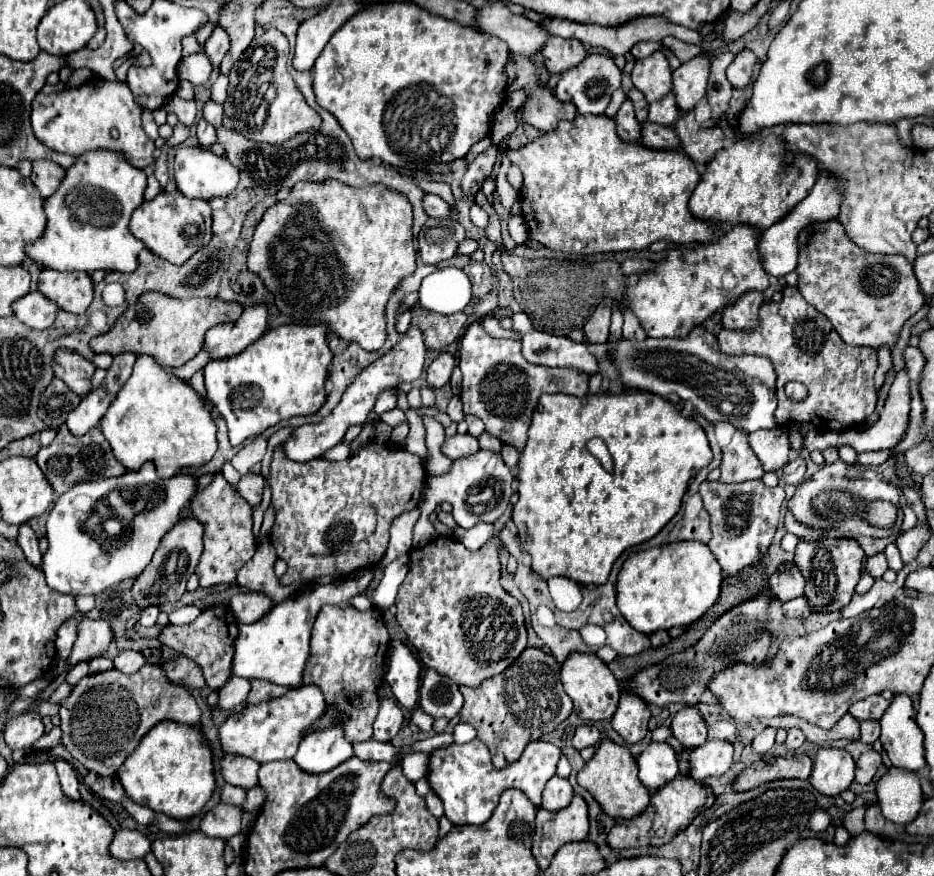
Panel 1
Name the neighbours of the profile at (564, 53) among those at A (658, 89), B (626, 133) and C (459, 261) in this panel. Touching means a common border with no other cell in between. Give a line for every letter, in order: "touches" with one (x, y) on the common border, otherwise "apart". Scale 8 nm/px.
A: apart
B: apart
C: apart

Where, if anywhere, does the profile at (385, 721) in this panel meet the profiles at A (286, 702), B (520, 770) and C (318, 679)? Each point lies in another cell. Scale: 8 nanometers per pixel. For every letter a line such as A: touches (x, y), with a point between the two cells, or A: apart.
A: apart
B: apart
C: touches (375, 718)

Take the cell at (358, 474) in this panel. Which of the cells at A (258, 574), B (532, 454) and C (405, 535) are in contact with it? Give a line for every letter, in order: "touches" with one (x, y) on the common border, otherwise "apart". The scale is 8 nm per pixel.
A: touches (289, 585)
B: apart
C: touches (390, 529)

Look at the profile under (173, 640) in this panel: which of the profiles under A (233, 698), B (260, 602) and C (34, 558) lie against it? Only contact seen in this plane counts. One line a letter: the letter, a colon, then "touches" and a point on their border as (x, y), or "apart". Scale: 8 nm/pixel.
A: touches (225, 683)
B: touches (233, 615)
C: apart

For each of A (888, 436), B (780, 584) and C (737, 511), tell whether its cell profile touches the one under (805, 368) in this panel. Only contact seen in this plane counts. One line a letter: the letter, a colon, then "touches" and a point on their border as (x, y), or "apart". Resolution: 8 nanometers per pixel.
A: touches (836, 429)
B: apart
C: apart

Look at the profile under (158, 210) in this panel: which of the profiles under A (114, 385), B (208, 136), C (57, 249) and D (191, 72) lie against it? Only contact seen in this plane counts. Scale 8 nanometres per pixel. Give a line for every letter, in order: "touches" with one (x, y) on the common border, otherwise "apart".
A: apart
B: apart
C: touches (129, 228)
D: apart

